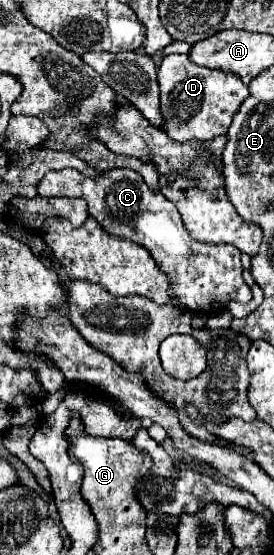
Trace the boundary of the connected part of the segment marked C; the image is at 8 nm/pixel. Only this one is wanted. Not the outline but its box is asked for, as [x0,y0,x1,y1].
[38,169,252,315]

